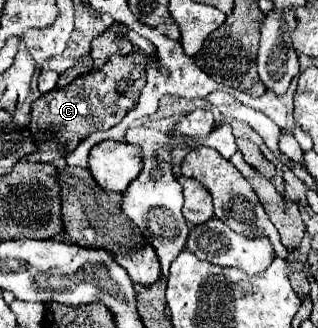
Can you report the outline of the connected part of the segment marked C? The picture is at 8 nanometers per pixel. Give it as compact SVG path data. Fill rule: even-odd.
M135 50L127 56L111 56L103 68L91 70L65 88L57 88L49 94L43 94L31 106L31 124L37 140L37 152L29 154L29 162L53 162L71 154L81 140L91 132L109 130L121 122L121 118L137 104L139 92L145 86L145 70L151 64L151 58L141 50Z

